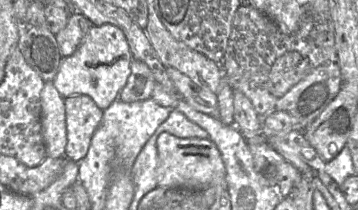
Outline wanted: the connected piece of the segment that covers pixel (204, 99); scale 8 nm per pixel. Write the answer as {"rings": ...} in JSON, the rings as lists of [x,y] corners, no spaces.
{"rings":[[[166,67],[166,72],[174,83],[179,98],[197,111],[218,117],[219,104],[216,93],[197,85],[175,68]]]}

